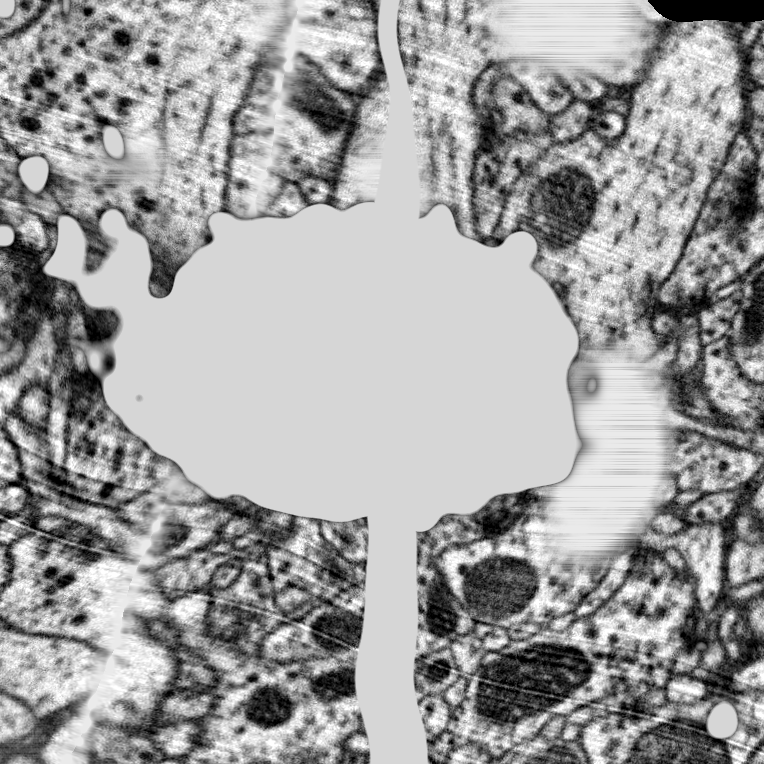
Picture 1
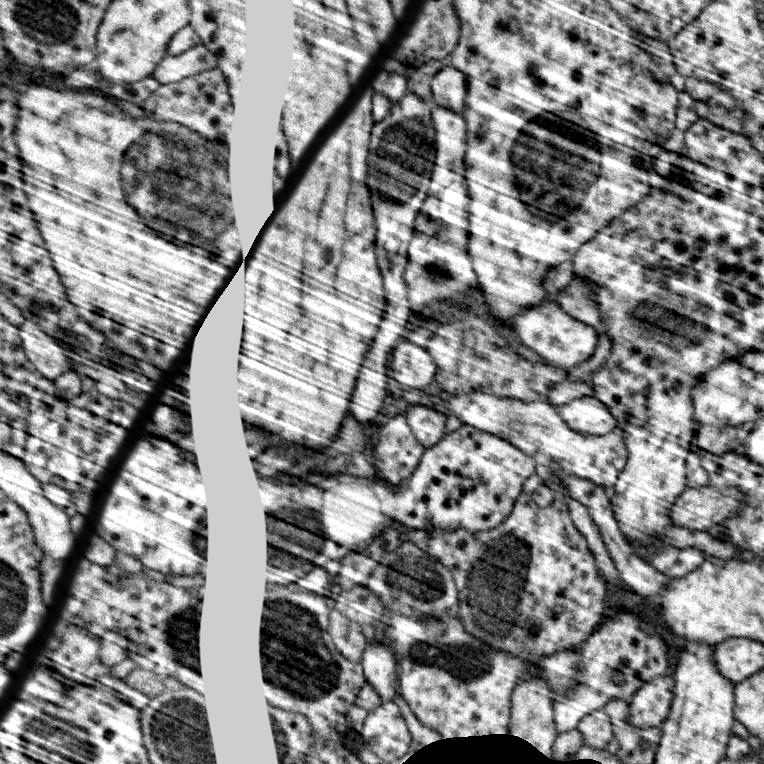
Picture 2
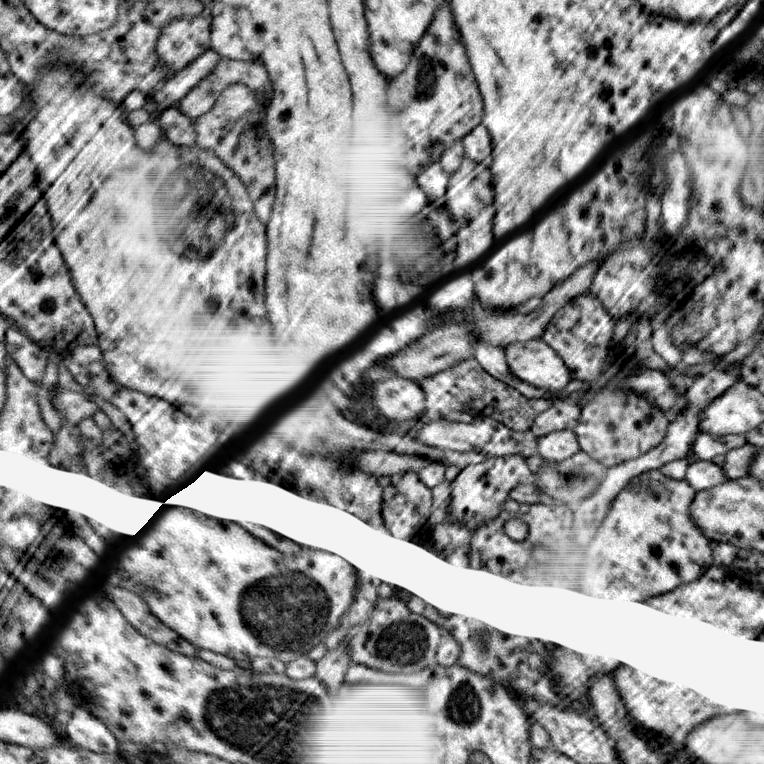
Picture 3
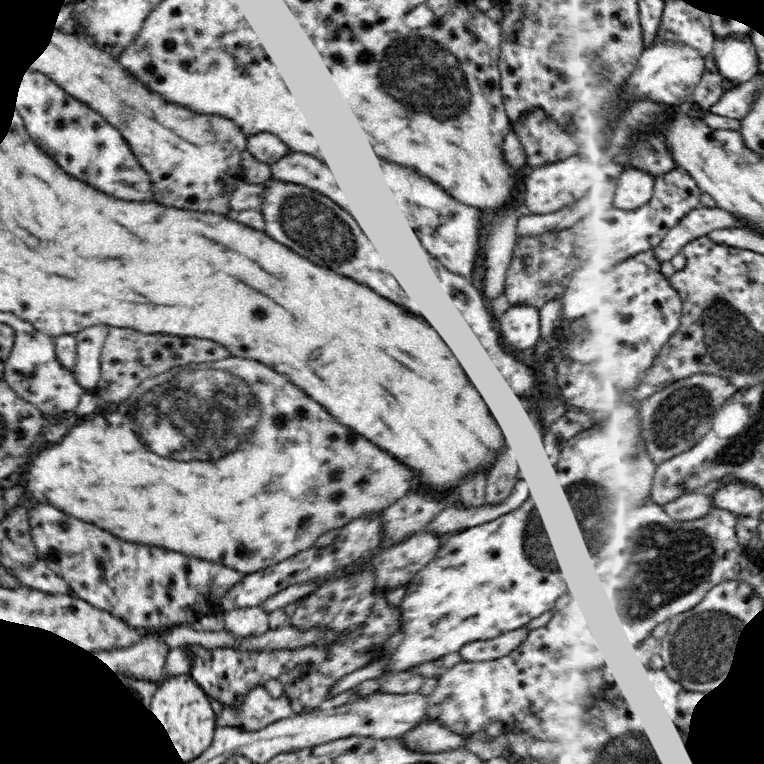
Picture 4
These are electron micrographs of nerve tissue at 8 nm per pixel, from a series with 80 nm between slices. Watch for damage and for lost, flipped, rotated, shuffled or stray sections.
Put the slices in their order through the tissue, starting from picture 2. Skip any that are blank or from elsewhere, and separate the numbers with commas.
2, 4, 3, 1

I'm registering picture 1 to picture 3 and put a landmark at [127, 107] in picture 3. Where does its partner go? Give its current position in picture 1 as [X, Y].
[628, 95]

